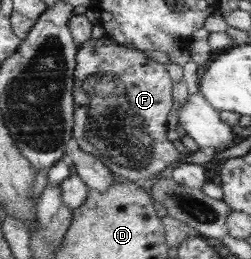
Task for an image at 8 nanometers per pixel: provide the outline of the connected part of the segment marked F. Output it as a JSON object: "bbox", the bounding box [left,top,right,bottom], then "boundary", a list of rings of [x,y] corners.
{"bbox":[73,36,218,180],"boundary":[[[107,36],[103,38],[89,38],[79,44],[76,53],[76,71],[74,72],[73,94],[76,98],[76,125],[73,128],[74,137],[79,148],[94,155],[102,164],[126,180],[152,179],[161,175],[169,163],[175,161],[191,162],[207,166],[210,160],[215,160],[218,151],[214,147],[199,148],[195,152],[183,155],[169,143],[167,131],[167,117],[173,107],[171,97],[171,77],[165,69],[165,64],[152,60],[146,52],[133,49]]]}

